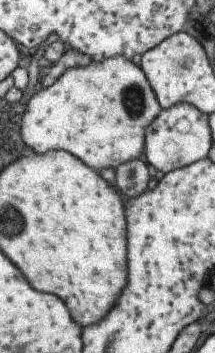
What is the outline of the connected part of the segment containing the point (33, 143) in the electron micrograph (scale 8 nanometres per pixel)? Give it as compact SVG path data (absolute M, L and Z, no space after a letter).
M119 55L65 69L51 85L33 92L25 103L19 135L39 155L63 150L98 172L137 159L143 153L143 133L159 111L160 105L141 68Z

